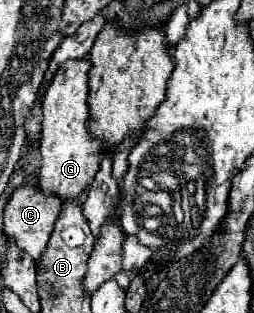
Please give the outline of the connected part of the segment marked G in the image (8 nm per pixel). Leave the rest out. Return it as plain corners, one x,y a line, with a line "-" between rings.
69,60
57,68
57,76
49,82
43,96
43,122
41,122
41,190
59,194
61,198
77,198
91,184
101,164
101,152
97,152
97,140
89,140
85,132
85,120
89,120
89,60

